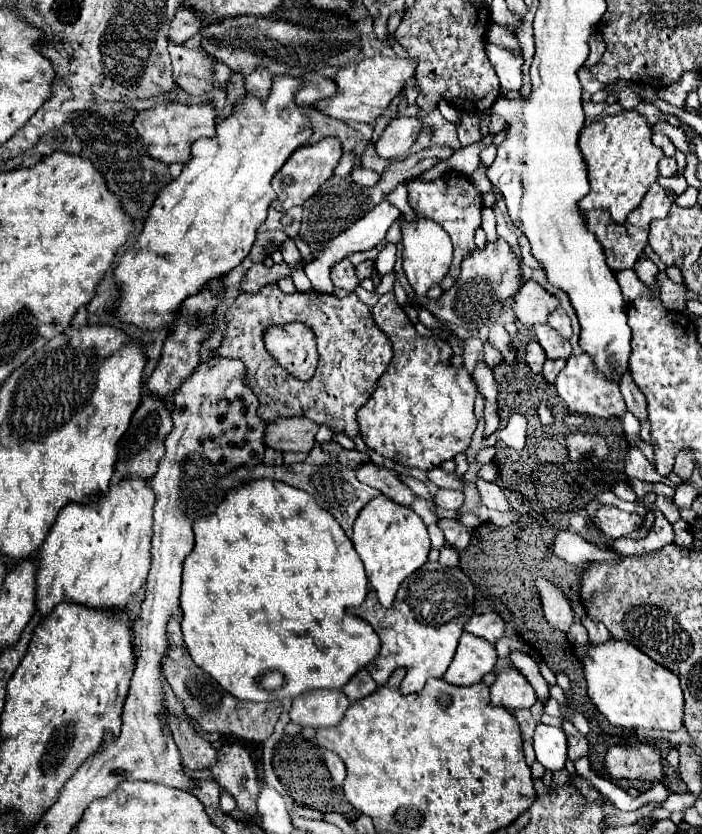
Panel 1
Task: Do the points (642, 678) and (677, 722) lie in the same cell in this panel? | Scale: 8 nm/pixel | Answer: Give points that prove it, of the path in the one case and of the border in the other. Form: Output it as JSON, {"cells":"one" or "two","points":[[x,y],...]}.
{"cells":"one","points":[[655,702]]}

